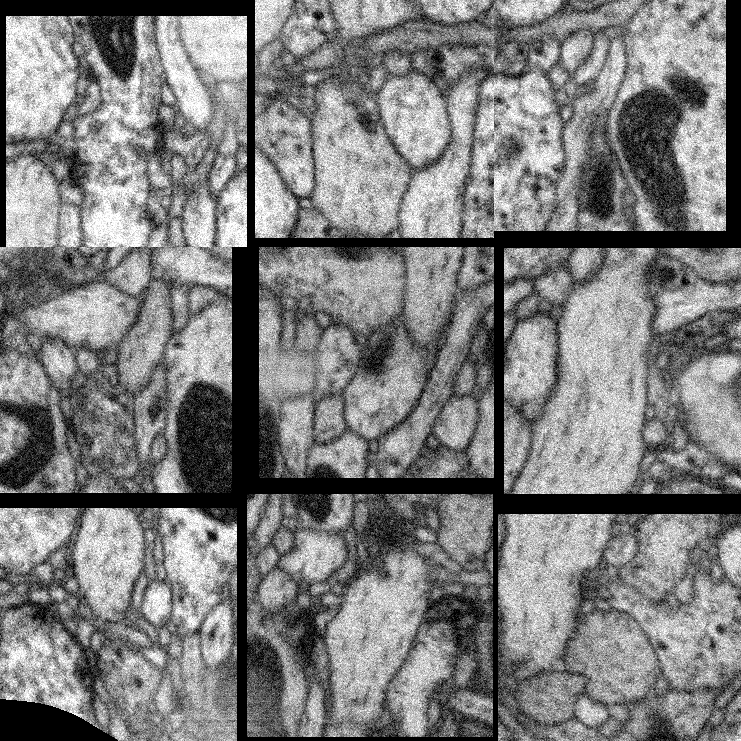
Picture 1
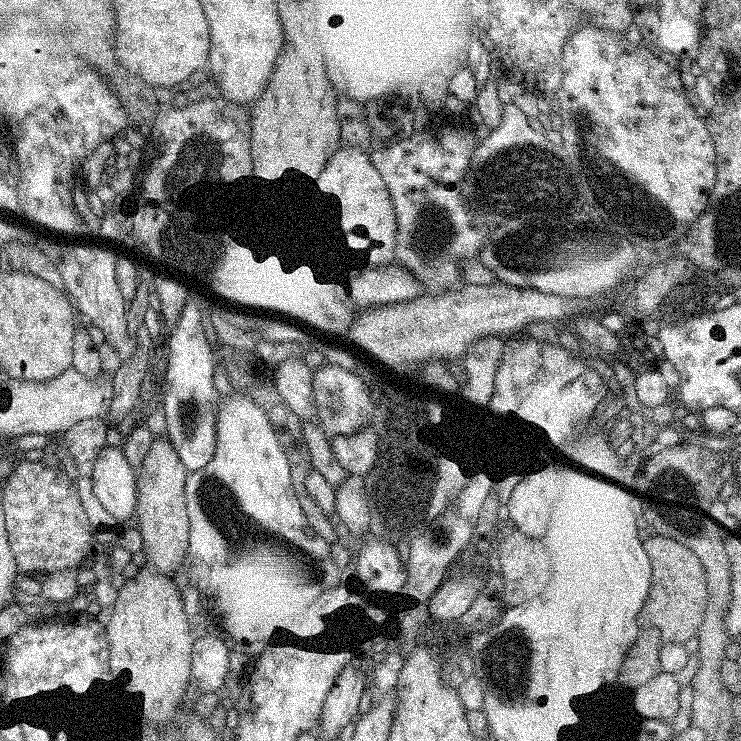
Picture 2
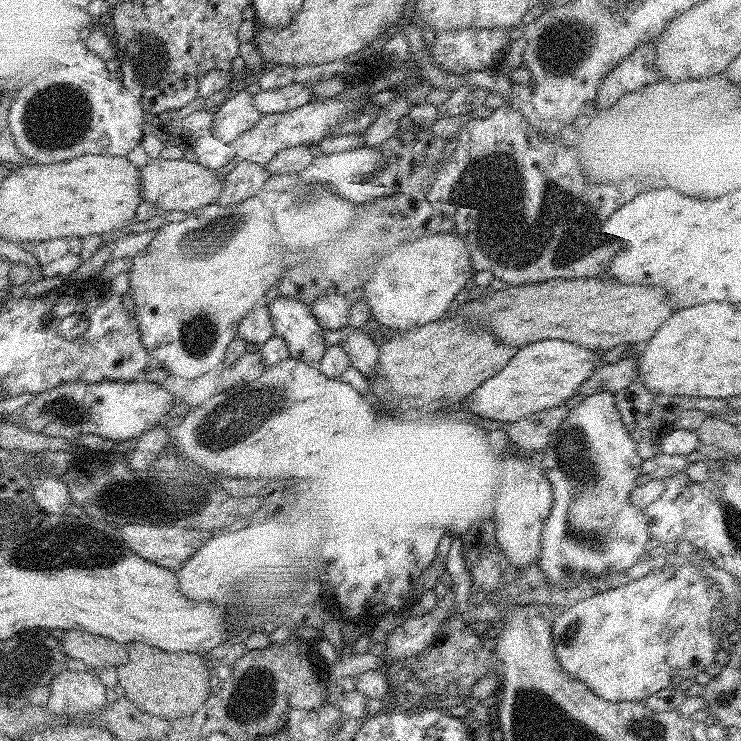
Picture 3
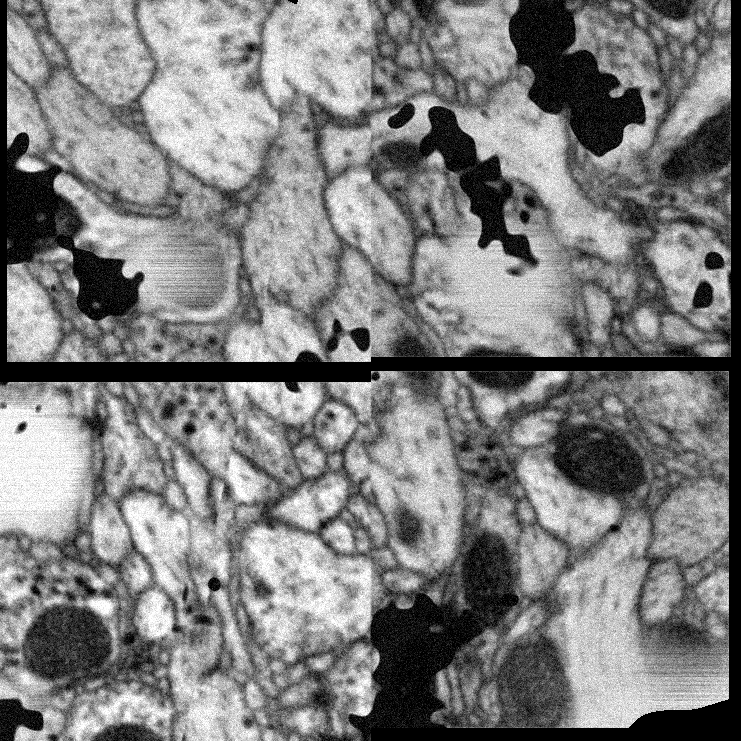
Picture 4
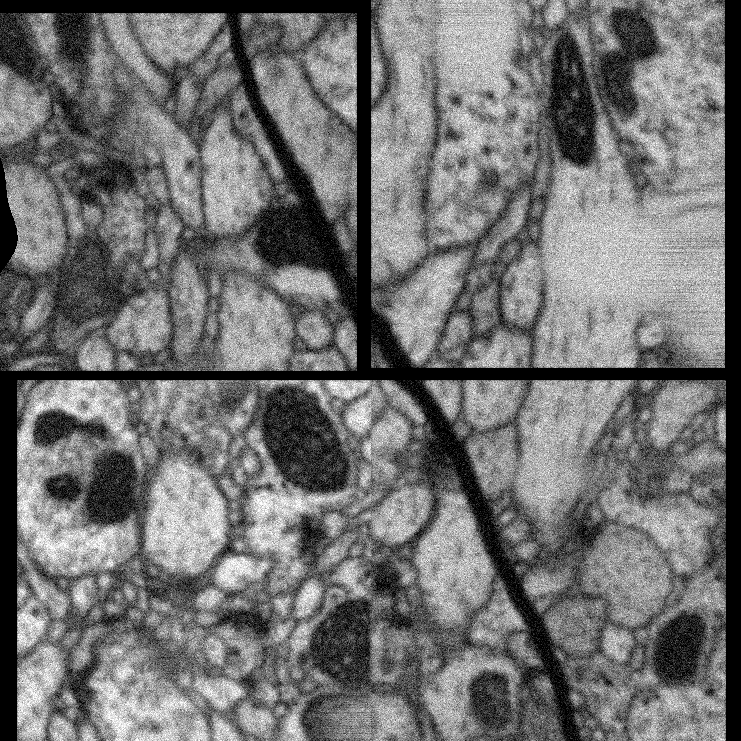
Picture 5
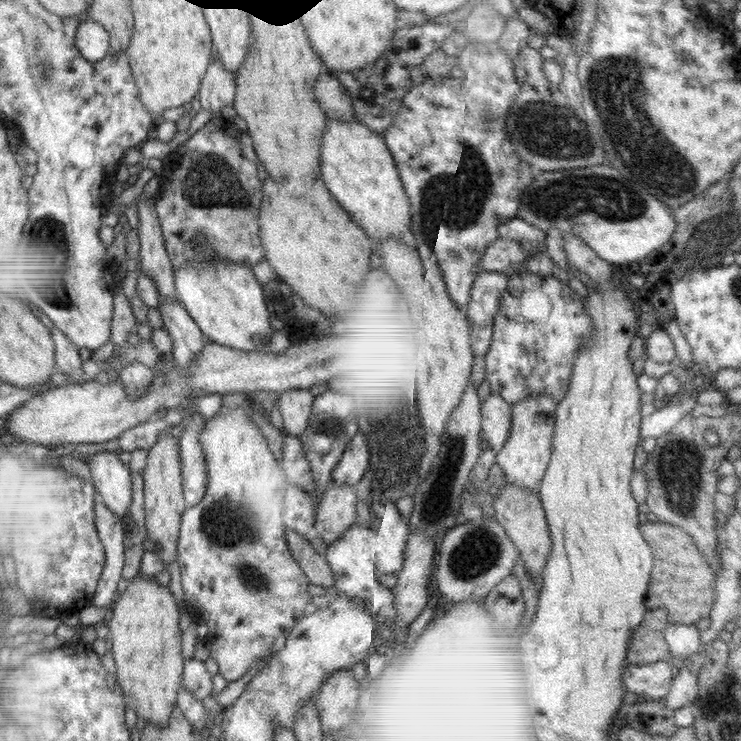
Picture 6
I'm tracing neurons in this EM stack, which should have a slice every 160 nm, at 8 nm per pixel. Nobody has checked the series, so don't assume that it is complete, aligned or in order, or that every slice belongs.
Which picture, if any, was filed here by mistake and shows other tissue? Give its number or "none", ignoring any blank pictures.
none

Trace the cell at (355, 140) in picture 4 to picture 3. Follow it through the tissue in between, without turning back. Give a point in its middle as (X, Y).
(592, 532)

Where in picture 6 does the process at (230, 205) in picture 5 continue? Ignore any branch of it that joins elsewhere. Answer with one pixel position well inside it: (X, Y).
(223, 299)

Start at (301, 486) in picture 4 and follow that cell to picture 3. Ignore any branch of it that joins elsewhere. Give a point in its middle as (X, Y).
(295, 321)

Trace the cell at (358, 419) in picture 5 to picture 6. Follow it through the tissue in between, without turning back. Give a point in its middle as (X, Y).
(297, 510)

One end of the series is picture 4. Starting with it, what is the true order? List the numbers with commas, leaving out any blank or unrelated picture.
4, 3, 2, 6, 1, 5

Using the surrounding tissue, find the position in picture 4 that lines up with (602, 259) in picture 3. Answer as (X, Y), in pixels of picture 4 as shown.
(220, 182)

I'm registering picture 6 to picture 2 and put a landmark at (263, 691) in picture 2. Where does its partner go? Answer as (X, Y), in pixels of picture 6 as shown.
(249, 716)

